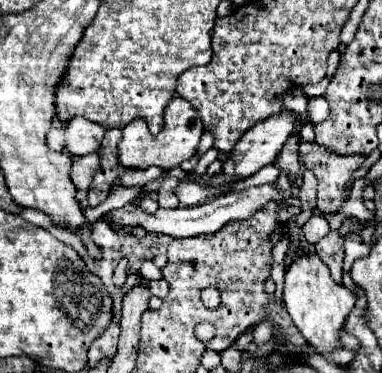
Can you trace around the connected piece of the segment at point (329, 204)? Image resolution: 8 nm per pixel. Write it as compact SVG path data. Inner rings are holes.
M301 141L299 153L309 171L319 179L317 209L321 215L335 215L345 203L345 189L353 173L365 163L363 155L339 155L315 141Z

